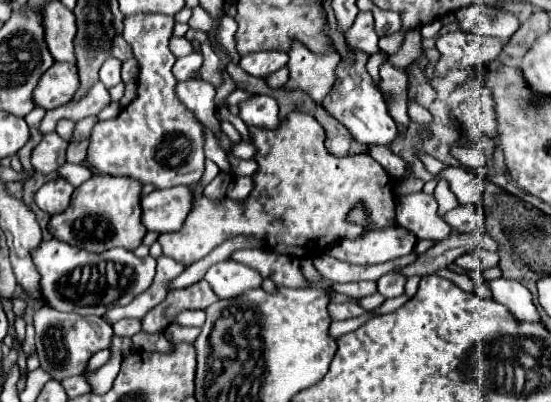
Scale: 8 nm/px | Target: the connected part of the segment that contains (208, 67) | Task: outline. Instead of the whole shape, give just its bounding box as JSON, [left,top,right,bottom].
[186,30,218,86]

